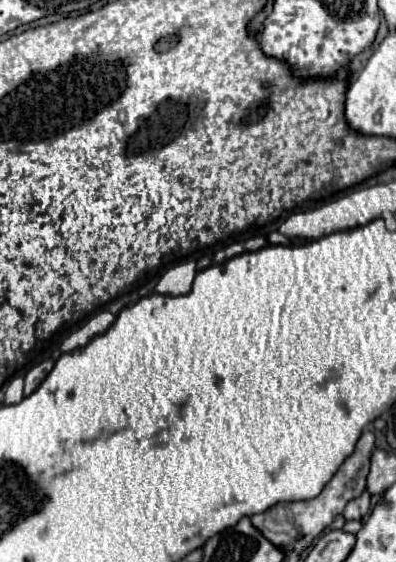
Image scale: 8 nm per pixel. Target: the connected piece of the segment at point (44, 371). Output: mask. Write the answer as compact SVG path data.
M43 360L27 372L27 376L25 376L25 396L29 396L29 392L33 392L41 384L41 380L45 380L45 376L51 372L53 364L55 364L53 360Z

